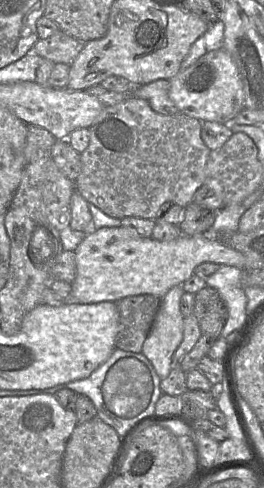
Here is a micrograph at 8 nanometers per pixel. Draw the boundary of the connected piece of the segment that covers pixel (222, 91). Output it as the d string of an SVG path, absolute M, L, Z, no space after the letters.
M224 48L206 53L169 82L169 97L179 112L200 121L218 122L230 127L230 120L245 108L238 68Z

